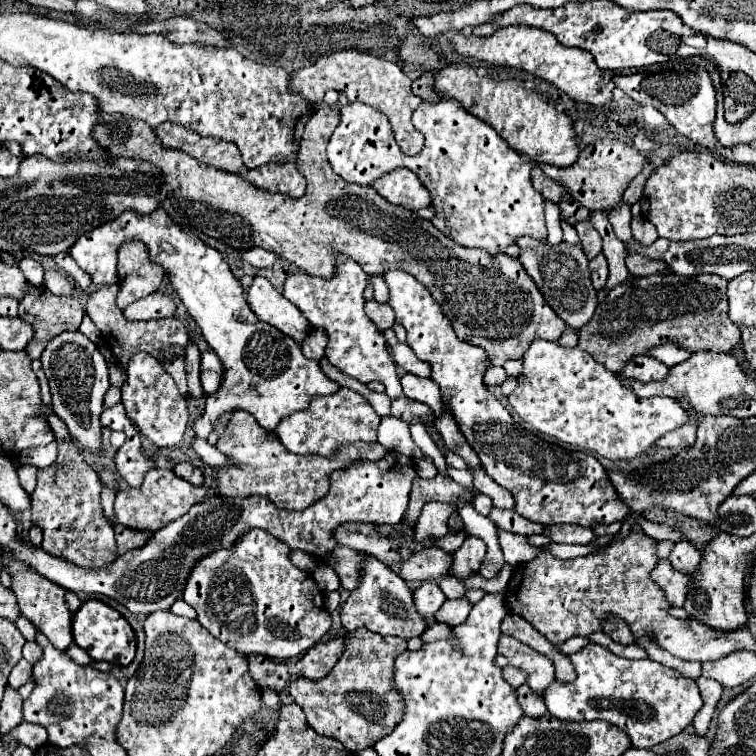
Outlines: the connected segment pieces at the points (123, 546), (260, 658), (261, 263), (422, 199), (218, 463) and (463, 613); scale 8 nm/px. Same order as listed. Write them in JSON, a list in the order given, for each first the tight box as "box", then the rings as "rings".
[{"box":[113,525,152,553],"rings":[[[113,525],[113,527],[118,553],[126,553],[130,549],[140,547],[142,543],[146,543],[146,539],[152,533],[152,531],[140,531],[140,529],[130,529],[130,527],[122,527],[122,525]]]},{"box":[250,655,290,691],"rings":[[[250,655],[250,675],[256,679],[256,685],[260,689],[274,689],[282,691],[290,679],[290,667],[286,663],[276,663],[272,659],[266,659],[264,655]]]},{"box":[240,247,276,269],"rings":[[[250,247],[246,251],[240,251],[240,259],[244,263],[254,265],[256,269],[264,269],[264,267],[270,267],[276,261],[276,255],[266,251],[266,249],[262,249],[262,247]]]},{"box":[372,168,430,209],"rings":[[[398,168],[372,185],[392,205],[420,209],[430,207],[430,193],[422,187],[416,174],[406,168]]]},{"box":[192,439,230,467],"rings":[[[192,439],[192,445],[194,445],[196,453],[202,457],[202,461],[208,463],[210,467],[226,467],[226,465],[230,465],[230,459],[226,459],[226,455],[222,455],[216,447],[210,447],[204,439]]]},{"box":[434,599,472,627],"rings":[[[456,599],[456,601],[446,601],[440,611],[434,615],[436,623],[444,623],[448,627],[462,625],[470,613],[472,605],[466,599]]]}]

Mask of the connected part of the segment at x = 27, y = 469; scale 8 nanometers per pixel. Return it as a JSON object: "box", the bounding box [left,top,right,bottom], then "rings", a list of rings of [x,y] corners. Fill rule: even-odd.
{"box":[18,465,38,495],"rings":[[[20,465],[18,467],[18,477],[20,477],[20,484],[28,494],[31,495],[37,485],[37,473],[38,469],[34,465]]]}

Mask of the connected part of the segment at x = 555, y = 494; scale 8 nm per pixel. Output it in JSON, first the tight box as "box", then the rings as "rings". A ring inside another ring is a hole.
{"box":[382,269,630,527],"rings":[[[400,269],[386,271],[382,277],[390,289],[388,305],[394,309],[396,323],[408,333],[406,343],[418,359],[430,365],[430,379],[440,387],[442,405],[452,413],[462,435],[480,457],[484,471],[514,495],[514,511],[518,515],[540,525],[574,523],[592,527],[594,523],[610,525],[622,521],[630,513],[630,509],[618,501],[604,467],[590,453],[566,451],[558,445],[542,443],[534,433],[528,433],[514,423],[510,411],[484,383],[484,371],[490,365],[490,357],[482,347],[470,345],[454,335],[450,319],[442,315],[442,309],[422,283]]]}

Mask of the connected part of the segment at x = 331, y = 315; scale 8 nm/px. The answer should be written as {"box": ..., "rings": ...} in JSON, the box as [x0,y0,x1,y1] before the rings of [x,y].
{"box":[282,253,402,399],"rings":[[[336,253],[334,275],[330,279],[296,271],[286,275],[282,295],[302,311],[312,329],[322,329],[326,333],[326,359],[338,371],[358,379],[360,383],[368,383],[374,379],[382,381],[386,385],[386,395],[390,399],[398,399],[402,395],[402,387],[396,375],[396,363],[386,351],[386,339],[382,331],[378,331],[364,313],[362,293],[366,289],[366,283],[368,275],[362,271],[362,267],[354,259]]]}

